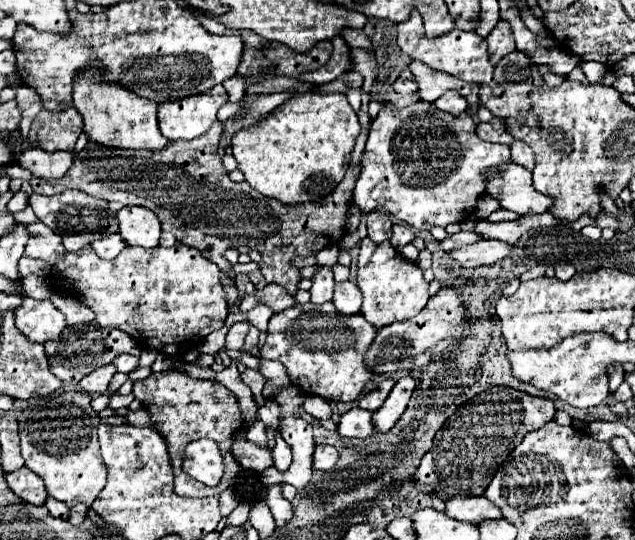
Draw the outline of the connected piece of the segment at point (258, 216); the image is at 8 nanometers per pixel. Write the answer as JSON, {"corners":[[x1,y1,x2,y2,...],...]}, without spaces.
{"corners":[[215,121,209,133,201,135,199,139,171,141,161,151,127,151,89,143,89,155,97,157,81,159,77,155,65,177,51,181,33,177,29,183,33,193,39,195,57,195,65,189,79,189,105,201,119,201,123,205,151,209,159,217,163,231,173,233,179,243,199,249,203,257,221,267,223,283,227,285,229,295,229,309,235,305,237,289,231,285,231,265,227,259,223,259,223,251,237,245,257,247,263,257,259,269,267,283,277,283,285,287,291,297,295,297,299,291,297,283,301,281,301,273,299,267,291,265,291,261,295,257,315,255,325,247,337,245,347,233,345,215,353,201,353,189,359,179,361,161,351,165,339,187,335,187,335,191,321,201,283,205,275,199,259,195,259,191,247,183,233,183,229,179,221,163,221,155,217,153,221,131,221,121]]}

